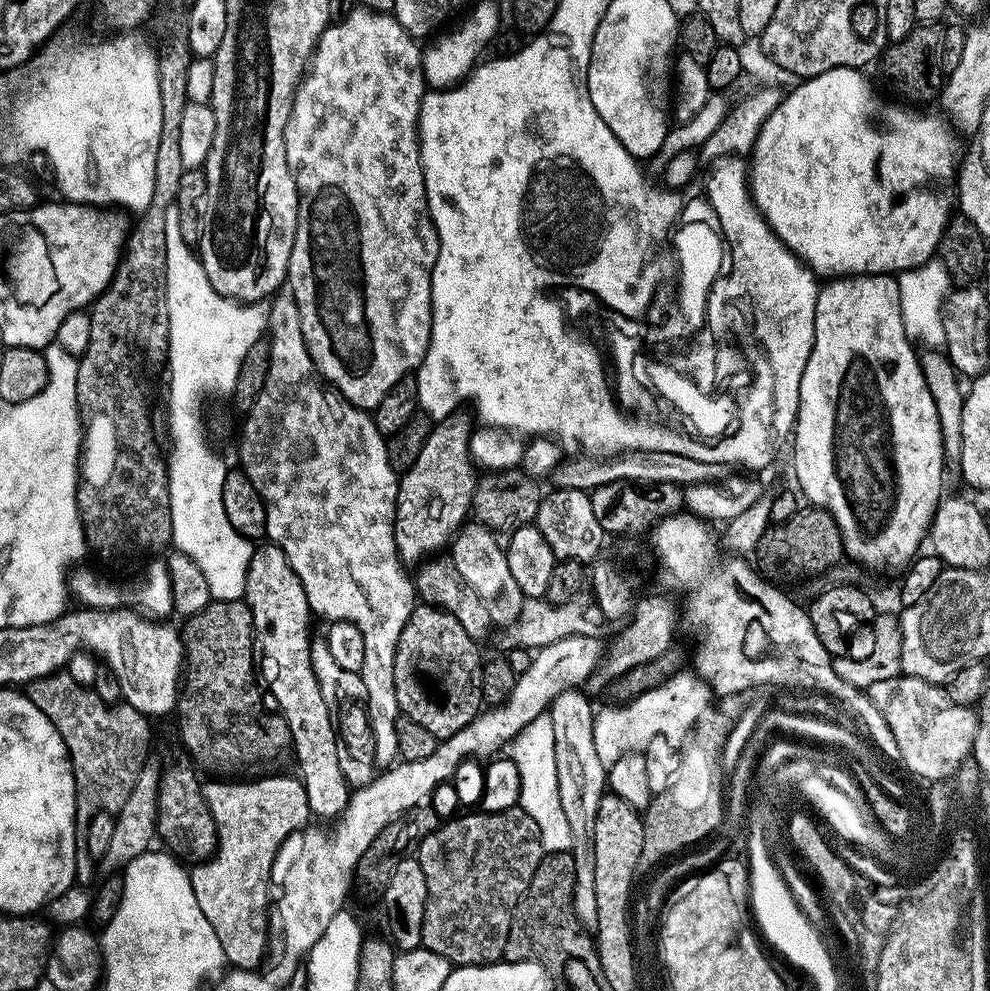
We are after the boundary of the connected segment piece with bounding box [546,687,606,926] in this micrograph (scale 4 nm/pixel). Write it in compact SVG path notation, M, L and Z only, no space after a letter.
M570 687L558 694L546 712L546 720L554 726L558 796L573 834L572 872L576 877L572 883L570 903L577 921L581 925L592 926L596 922L592 827L594 817L598 814L600 799L606 795L606 766L598 758L598 750L594 746L594 707L580 692L579 687Z

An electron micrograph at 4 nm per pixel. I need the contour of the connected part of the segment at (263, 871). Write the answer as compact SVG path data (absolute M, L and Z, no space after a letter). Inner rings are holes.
M268 776L265 780L252 780L249 784L205 783L203 790L204 801L208 803L216 823L216 851L207 860L191 865L194 898L198 898L198 906L202 914L206 914L206 922L214 926L218 942L222 942L225 961L233 969L256 970L265 963L264 951L268 948L268 920L264 911L268 908L271 866L287 836L309 823L306 790L299 779L291 780L288 776Z

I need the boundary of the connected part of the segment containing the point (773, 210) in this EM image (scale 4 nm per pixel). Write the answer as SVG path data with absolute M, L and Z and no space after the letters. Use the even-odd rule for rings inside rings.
M835 68L826 70L826 74L801 79L797 83L800 85L789 96L787 93L781 99L774 114L766 118L757 136L756 144L751 150L750 163L746 168L746 183L749 192L752 193L752 200L756 203L756 211L762 213L765 222L772 227L773 234L820 278L899 274L922 266L927 260L937 255L940 239L948 226L950 213L953 211L954 201L958 196L955 189L958 175L957 133L948 132L949 125L939 115L936 117L932 112L915 112L912 109L915 107L912 106L899 108L896 104L883 104L876 97L871 82L863 76L864 74L859 68Z

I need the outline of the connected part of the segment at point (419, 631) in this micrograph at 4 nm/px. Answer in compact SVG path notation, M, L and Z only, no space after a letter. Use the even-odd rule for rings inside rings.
M417 603L398 638L394 690L401 713L426 726L437 741L450 738L475 719L482 708L482 655L477 641L462 630L458 618L432 604Z

